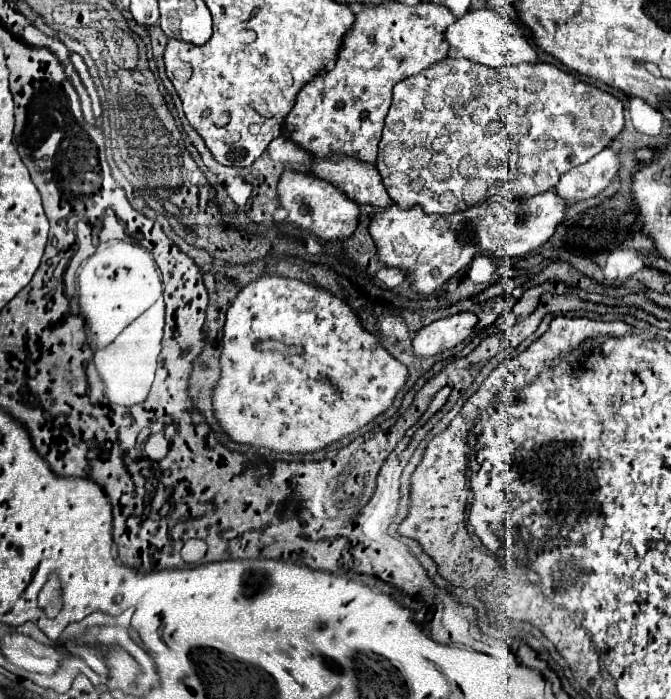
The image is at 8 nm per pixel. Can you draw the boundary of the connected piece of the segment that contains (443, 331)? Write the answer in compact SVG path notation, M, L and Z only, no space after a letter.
M462 312L450 318L436 320L424 326L416 338L412 340L412 348L416 356L430 358L444 350L450 350L464 342L476 326L476 316L472 312Z

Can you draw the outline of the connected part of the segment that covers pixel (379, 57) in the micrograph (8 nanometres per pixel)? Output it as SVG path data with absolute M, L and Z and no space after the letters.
M402 2L364 6L362 12L354 14L352 30L344 34L334 68L322 70L322 74L316 74L312 82L300 88L284 120L286 134L314 156L328 152L354 154L374 164L394 84L446 58L448 44L442 34L454 20L456 16L446 6L432 2L416 6Z

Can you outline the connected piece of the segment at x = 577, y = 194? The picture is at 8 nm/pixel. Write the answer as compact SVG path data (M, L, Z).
M606 148L592 160L572 168L568 174L562 174L560 182L556 184L556 194L564 202L580 202L594 198L614 180L618 168L618 154L614 152L614 148Z

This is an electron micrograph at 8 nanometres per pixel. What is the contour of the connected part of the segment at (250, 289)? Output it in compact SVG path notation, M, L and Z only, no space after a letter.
M282 276L250 282L228 308L220 382L212 392L214 416L226 436L238 444L286 454L312 454L342 440L386 412L404 388L408 368L366 332L356 314L326 290Z

